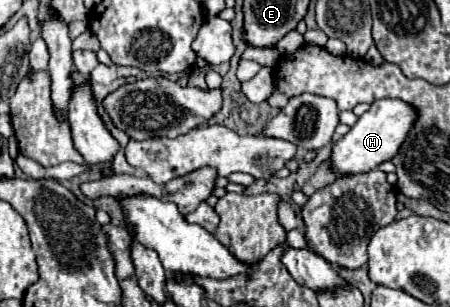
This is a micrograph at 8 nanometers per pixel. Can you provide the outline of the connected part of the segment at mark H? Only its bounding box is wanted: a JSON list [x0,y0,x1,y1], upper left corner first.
[332,99,418,175]

